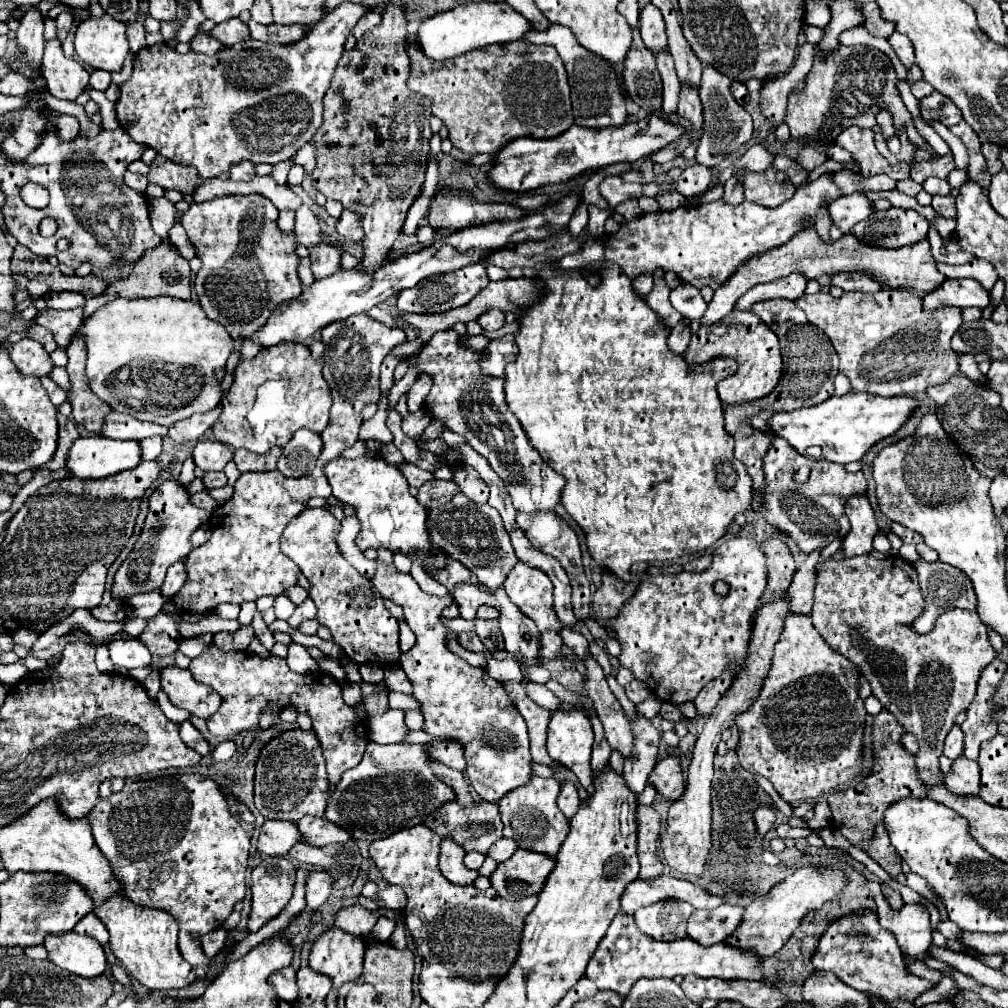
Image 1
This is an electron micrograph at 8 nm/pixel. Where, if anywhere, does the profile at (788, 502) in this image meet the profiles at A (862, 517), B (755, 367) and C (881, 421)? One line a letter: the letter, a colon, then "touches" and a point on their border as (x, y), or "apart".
A: touches (846, 512)
B: apart
C: touches (806, 456)

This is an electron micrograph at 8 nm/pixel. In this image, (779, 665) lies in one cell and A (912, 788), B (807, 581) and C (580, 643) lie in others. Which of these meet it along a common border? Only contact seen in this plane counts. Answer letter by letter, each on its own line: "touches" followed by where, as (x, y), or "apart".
A: touches (836, 789)
B: touches (799, 614)
C: apart

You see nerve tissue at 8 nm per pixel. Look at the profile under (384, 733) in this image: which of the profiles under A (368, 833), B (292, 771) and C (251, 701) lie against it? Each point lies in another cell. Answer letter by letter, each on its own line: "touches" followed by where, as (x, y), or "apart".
A: touches (385, 743)
B: apart
C: touches (367, 729)

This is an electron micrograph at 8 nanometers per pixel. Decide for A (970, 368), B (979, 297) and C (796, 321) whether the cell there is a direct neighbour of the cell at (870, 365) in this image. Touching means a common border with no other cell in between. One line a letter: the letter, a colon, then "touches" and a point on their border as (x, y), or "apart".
A: touches (958, 362)
B: touches (938, 309)
C: touches (822, 331)

